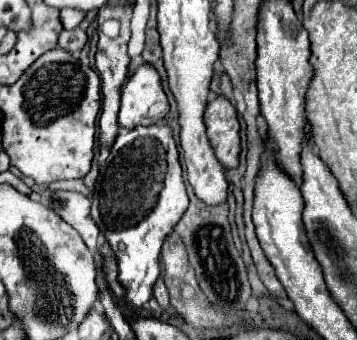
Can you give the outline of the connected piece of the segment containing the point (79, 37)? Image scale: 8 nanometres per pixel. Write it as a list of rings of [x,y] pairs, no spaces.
[[[81,27],[71,29],[71,31],[63,29],[61,35],[59,35],[59,47],[65,49],[65,51],[71,51],[71,53],[81,51],[83,45],[85,45],[85,41],[87,41],[87,35],[85,35],[85,31]]]

